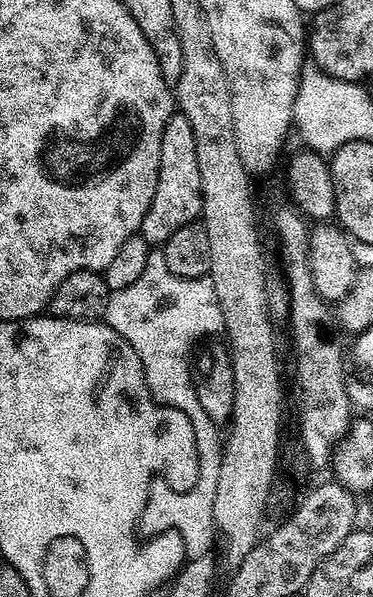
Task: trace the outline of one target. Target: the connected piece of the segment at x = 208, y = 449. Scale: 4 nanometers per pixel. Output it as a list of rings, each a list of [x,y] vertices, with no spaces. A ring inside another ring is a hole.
[[[160,249],[150,250],[147,266],[142,275],[127,289],[109,292],[107,309],[103,316],[109,324],[135,353],[139,353],[139,361],[143,365],[143,373],[147,377],[149,391],[158,404],[171,409],[179,409],[179,413],[187,413],[191,425],[195,429],[197,456],[199,457],[199,481],[188,489],[178,489],[164,479],[154,478],[149,487],[149,496],[143,505],[140,530],[149,535],[161,535],[164,531],[177,531],[181,538],[180,546],[186,556],[208,555],[215,543],[213,526],[213,494],[219,477],[219,465],[223,450],[223,435],[218,424],[203,413],[203,405],[199,405],[199,397],[195,393],[191,360],[195,348],[202,341],[222,330],[221,310],[215,297],[213,283],[208,277],[188,279],[175,277],[171,269],[167,269],[167,261]]]

